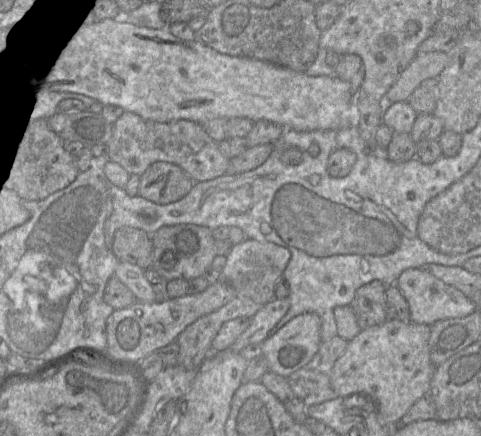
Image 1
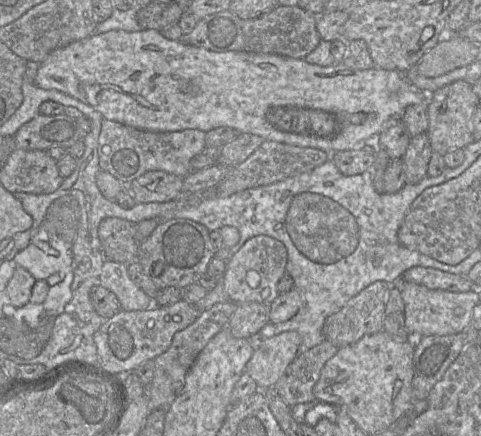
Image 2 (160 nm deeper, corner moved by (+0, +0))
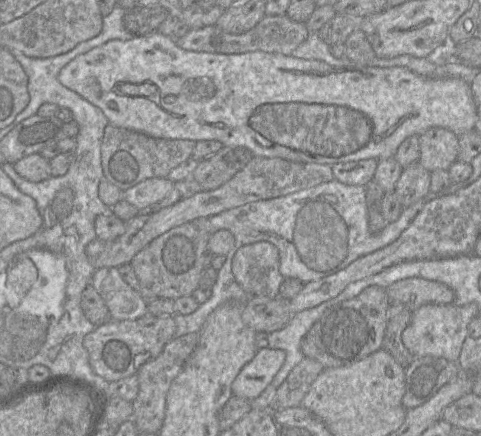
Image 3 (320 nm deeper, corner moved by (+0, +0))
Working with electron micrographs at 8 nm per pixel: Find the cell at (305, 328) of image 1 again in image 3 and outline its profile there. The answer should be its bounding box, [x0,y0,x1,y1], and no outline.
[231,347,286,400]

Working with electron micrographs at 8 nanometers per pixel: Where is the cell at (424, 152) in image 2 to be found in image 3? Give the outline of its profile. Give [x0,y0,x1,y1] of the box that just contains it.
[395,161,431,208]

